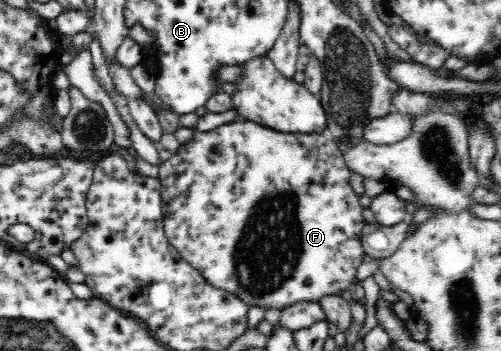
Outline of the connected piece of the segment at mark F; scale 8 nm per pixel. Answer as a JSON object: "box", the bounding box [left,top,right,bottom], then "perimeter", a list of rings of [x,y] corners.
{"box":[158,120,366,310],"perimeter":[[[238,120],[223,124],[210,131],[195,130],[192,139],[181,145],[170,160],[158,165],[161,206],[163,211],[163,229],[168,242],[177,250],[180,257],[195,268],[196,271],[215,288],[225,290],[233,297],[246,303],[249,307],[260,306],[264,310],[278,308],[284,310],[297,302],[319,302],[322,297],[340,295],[353,283],[360,266],[366,260],[361,238],[365,225],[359,204],[359,197],[352,189],[350,176],[343,152],[337,142],[322,133],[286,133],[270,130],[255,122]]]}

